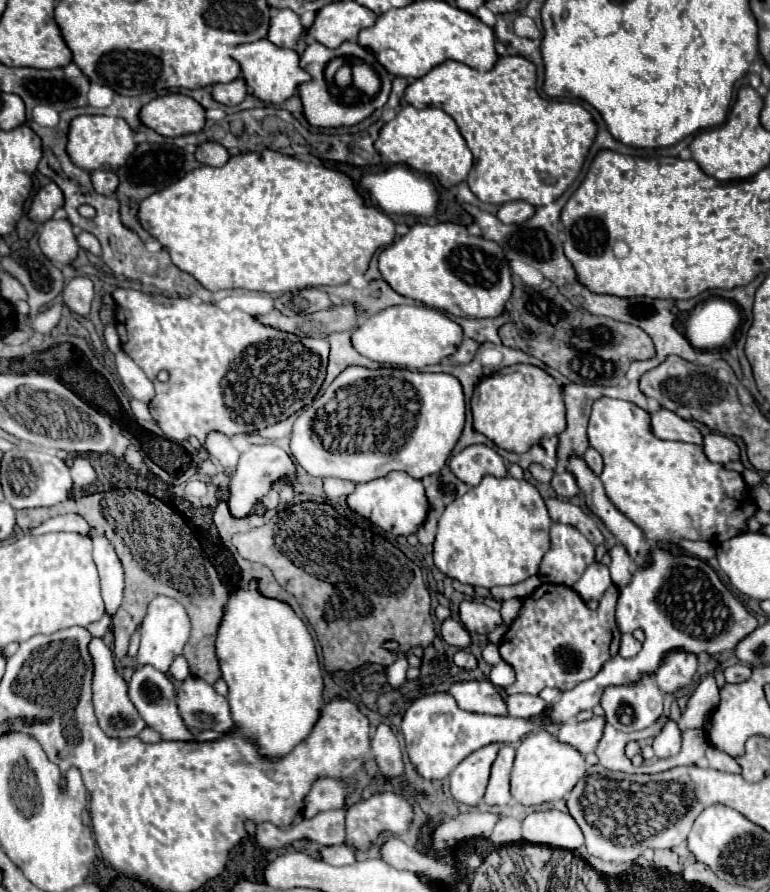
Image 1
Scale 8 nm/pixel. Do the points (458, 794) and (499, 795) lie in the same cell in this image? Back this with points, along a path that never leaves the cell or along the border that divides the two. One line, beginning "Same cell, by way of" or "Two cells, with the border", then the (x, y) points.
Two cells, with the border (482, 803), (482, 799), (485, 795), (487, 784), (489, 783), (491, 766), (493, 765), (493, 762), (495, 761), (497, 754), (499, 753), (501, 744)

